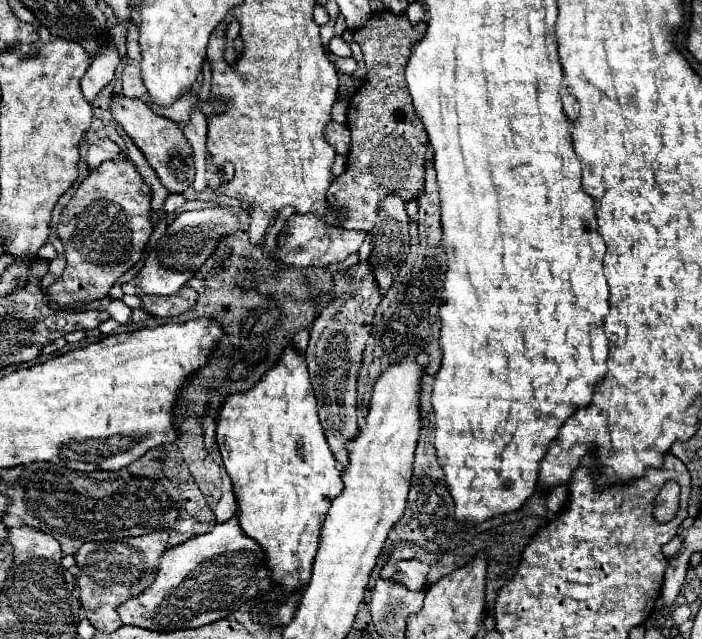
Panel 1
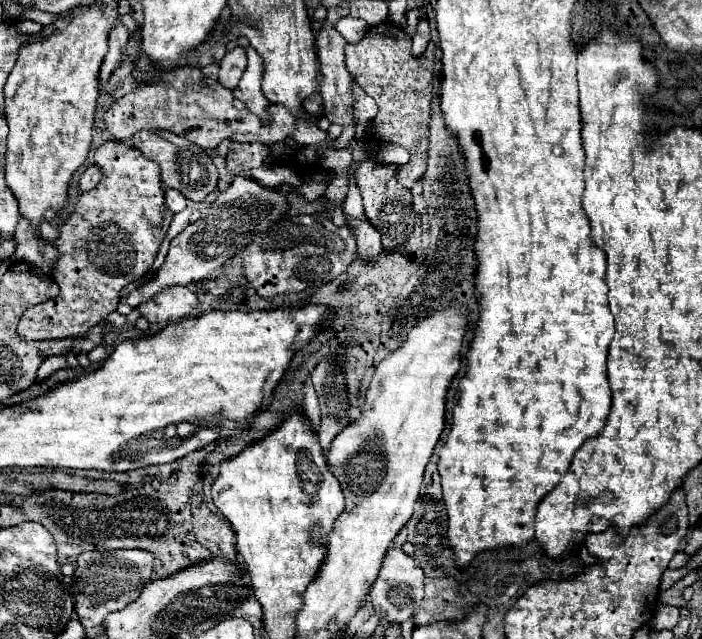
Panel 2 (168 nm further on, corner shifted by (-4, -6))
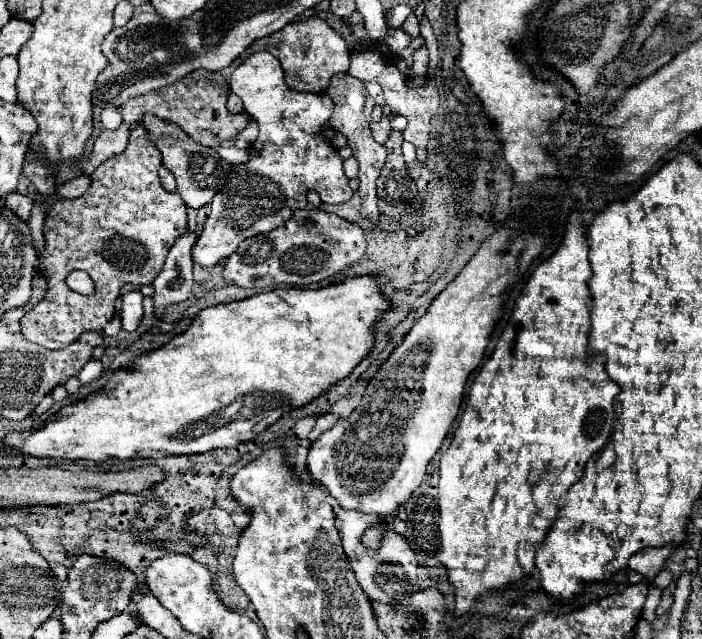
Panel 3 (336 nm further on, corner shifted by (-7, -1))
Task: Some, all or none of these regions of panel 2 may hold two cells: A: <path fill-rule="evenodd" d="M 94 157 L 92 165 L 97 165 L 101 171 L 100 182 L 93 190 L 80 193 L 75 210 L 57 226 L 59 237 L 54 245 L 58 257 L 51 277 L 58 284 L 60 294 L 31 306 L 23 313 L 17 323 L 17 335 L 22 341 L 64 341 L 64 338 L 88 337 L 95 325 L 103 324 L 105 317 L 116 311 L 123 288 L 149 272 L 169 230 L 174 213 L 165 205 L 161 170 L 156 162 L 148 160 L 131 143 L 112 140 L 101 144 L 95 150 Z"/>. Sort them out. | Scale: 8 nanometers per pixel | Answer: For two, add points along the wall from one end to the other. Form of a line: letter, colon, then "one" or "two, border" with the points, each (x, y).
A: one

